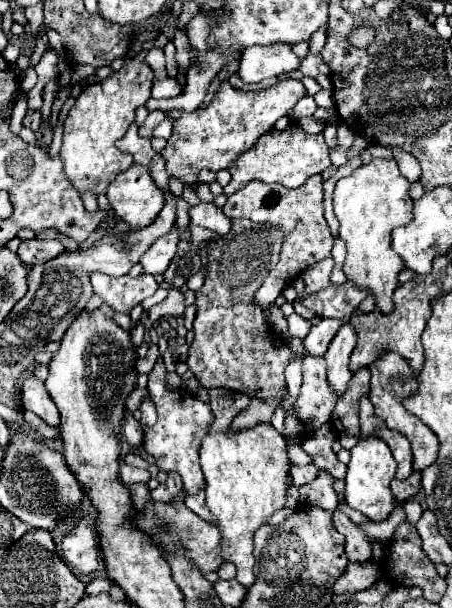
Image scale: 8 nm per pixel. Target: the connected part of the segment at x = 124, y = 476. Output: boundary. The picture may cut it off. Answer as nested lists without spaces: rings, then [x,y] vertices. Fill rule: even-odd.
[[[121,463],[119,477],[121,477],[123,485],[133,485],[133,483],[147,483],[151,475],[147,469],[137,469],[137,467],[131,467],[127,463]]]

